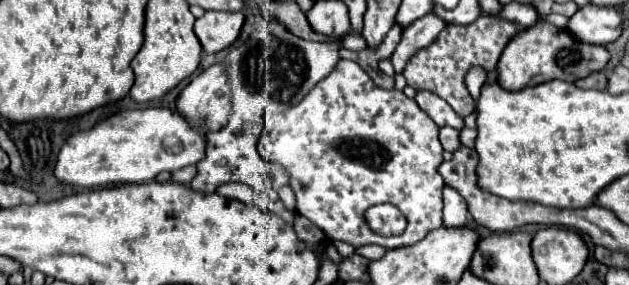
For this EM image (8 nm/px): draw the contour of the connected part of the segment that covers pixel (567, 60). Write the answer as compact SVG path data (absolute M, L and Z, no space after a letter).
M537 22L535 26L515 34L515 38L511 38L511 42L505 46L497 62L497 82L507 90L537 86L545 80L575 82L579 78L589 76L591 72L603 70L607 60L609 60L609 52L603 46L585 44L567 30L555 28L547 22Z

